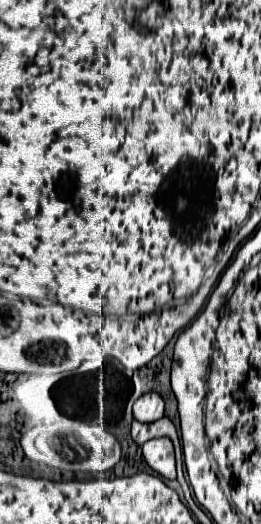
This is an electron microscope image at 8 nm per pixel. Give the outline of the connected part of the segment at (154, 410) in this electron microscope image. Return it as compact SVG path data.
M157 392L143 394L135 404L133 404L133 418L137 422L155 422L163 416L163 400Z

